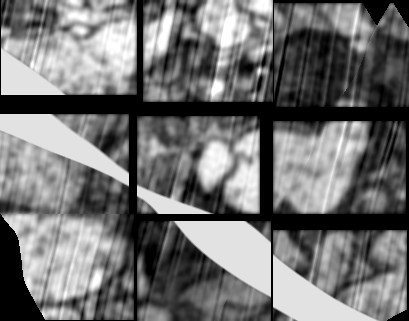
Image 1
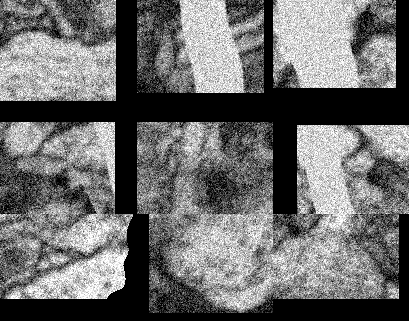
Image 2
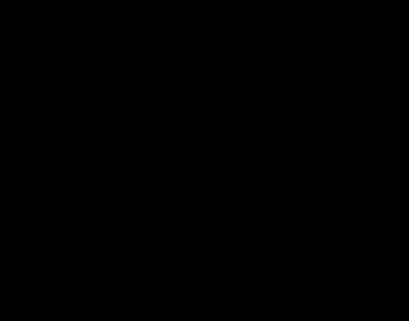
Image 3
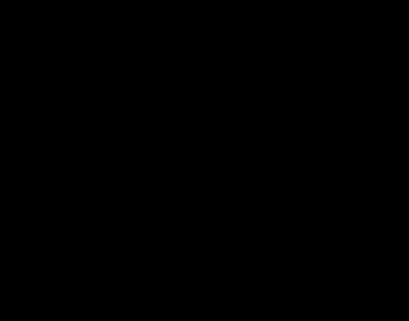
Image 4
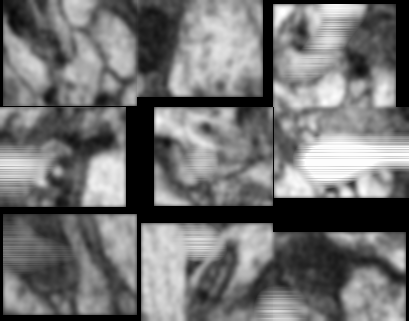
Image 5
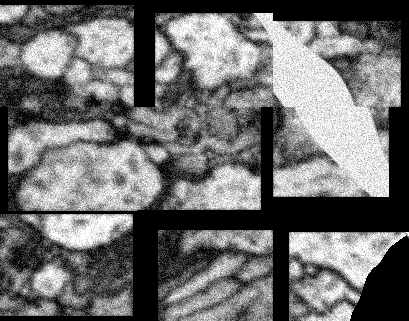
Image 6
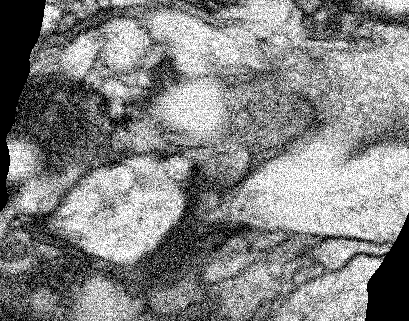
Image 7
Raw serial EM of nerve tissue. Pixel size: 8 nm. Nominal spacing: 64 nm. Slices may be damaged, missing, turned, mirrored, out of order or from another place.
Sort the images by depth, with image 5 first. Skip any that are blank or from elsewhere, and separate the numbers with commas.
5, 2, 6, 7, 1

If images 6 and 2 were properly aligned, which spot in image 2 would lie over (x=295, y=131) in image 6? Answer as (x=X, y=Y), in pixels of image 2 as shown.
(x=90, y=4)

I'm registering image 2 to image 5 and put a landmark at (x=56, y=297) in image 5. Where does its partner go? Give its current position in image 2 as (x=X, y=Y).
(x=43, y=262)

